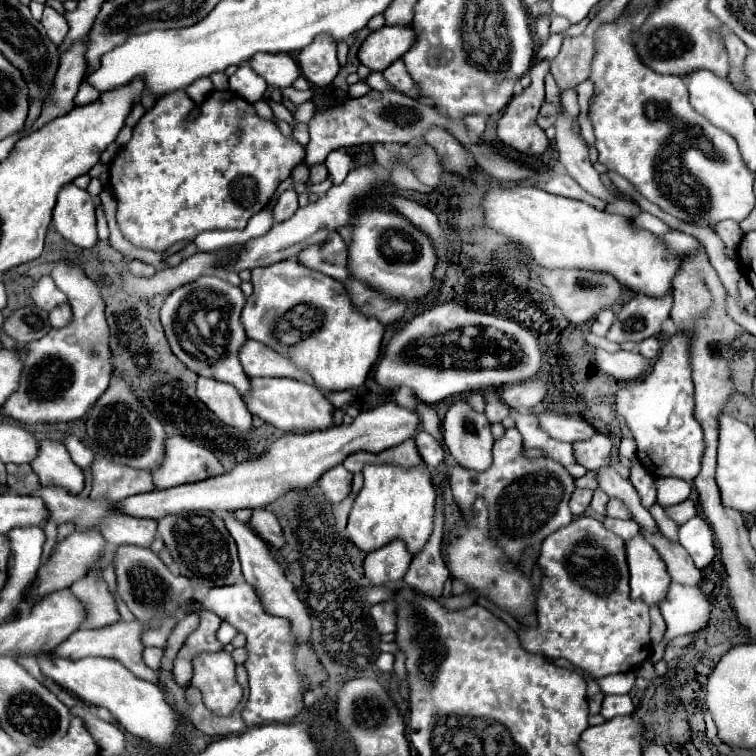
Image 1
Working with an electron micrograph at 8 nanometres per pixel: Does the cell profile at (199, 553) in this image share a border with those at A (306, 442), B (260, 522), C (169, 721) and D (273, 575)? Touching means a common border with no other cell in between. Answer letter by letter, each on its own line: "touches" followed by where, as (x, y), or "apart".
A: touches (186, 509)
B: apart
C: apart
D: touches (236, 549)

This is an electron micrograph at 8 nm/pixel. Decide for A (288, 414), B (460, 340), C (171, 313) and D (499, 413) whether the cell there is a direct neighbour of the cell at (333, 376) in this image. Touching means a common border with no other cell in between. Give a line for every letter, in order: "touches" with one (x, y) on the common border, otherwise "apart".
A: touches (319, 388)
B: touches (375, 362)
C: touches (240, 319)
D: apart

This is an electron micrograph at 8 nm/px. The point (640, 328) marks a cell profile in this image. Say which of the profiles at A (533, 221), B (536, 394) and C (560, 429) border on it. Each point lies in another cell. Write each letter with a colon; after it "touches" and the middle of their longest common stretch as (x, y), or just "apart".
A: touches (651, 297)
B: apart
C: apart

